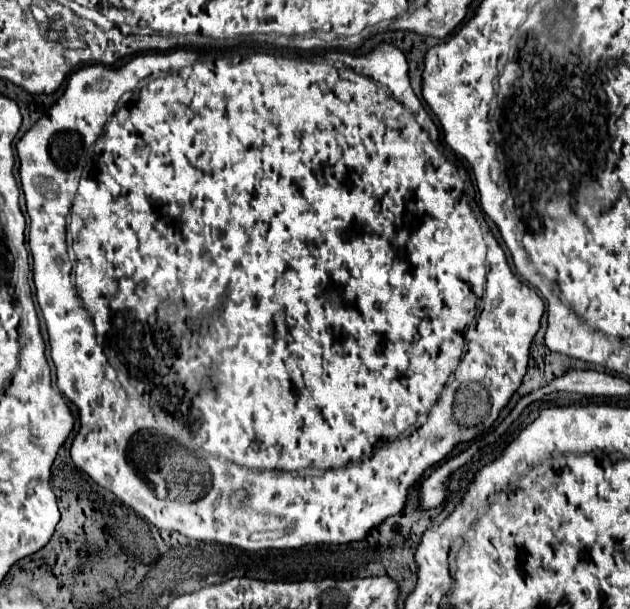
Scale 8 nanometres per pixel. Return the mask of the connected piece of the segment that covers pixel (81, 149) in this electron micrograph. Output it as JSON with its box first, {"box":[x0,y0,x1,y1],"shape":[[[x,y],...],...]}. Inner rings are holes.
{"box":[17,42,545,552],"shape":[[[383,42],[383,44],[379,44],[379,46],[377,46],[377,48],[373,48],[373,50],[371,50],[371,52],[367,52],[367,54],[363,54],[363,56],[351,56],[351,54],[345,54],[345,52],[327,52],[327,54],[325,54],[325,62],[313,62],[313,60],[301,60],[301,58],[287,58],[287,56],[275,56],[275,54],[263,54],[263,52],[253,52],[253,54],[241,54],[241,52],[207,52],[207,54],[199,54],[199,52],[193,52],[193,50],[185,50],[185,48],[179,48],[179,50],[175,50],[175,52],[157,52],[157,54],[139,54],[139,56],[135,56],[135,58],[131,58],[131,60],[129,60],[129,62],[127,62],[127,64],[123,64],[123,66],[121,66],[121,68],[107,68],[107,66],[103,66],[103,64],[89,64],[89,66],[83,66],[83,68],[79,68],[79,70],[77,70],[77,72],[73,72],[73,74],[71,74],[71,78],[69,78],[69,82],[67,82],[67,88],[65,88],[65,92],[63,92],[63,96],[61,96],[61,98],[59,98],[59,100],[57,100],[57,102],[55,102],[55,104],[53,104],[53,106],[51,106],[51,108],[49,108],[49,112],[47,112],[47,114],[45,114],[45,116],[41,116],[41,118],[39,118],[39,120],[37,120],[37,122],[35,122],[35,124],[33,124],[33,126],[31,126],[31,128],[29,128],[29,130],[27,130],[27,132],[25,132],[25,136],[23,136],[23,138],[21,138],[21,140],[19,140],[19,142],[17,142],[17,157],[18,157],[18,159],[19,159],[19,162],[21,162],[21,166],[19,166],[19,176],[21,176],[21,188],[23,188],[23,192],[24,192],[24,195],[25,195],[25,199],[26,199],[26,208],[27,208],[27,214],[29,214],[29,218],[31,218],[31,224],[29,224],[29,248],[31,248],[31,256],[33,256],[33,282],[35,282],[35,296],[37,296],[37,302],[39,302],[39,308],[40,308],[40,310],[41,310],[41,312],[42,312],[42,315],[43,315],[43,318],[44,318],[44,319],[45,319],[45,324],[47,324],[47,332],[48,332],[48,334],[49,334],[49,344],[50,344],[50,346],[51,346],[51,358],[55,358],[55,366],[57,366],[57,388],[59,388],[59,390],[61,390],[61,392],[63,392],[63,394],[65,394],[65,396],[67,396],[67,398],[69,398],[69,396],[73,396],[73,398],[75,398],[75,404],[77,404],[77,408],[79,408],[79,422],[81,422],[81,428],[79,428],[79,432],[77,432],[77,436],[75,436],[75,440],[73,440],[73,446],[71,446],[71,458],[73,458],[73,464],[75,464],[75,466],[77,466],[77,468],[81,468],[81,470],[83,470],[83,472],[87,472],[87,474],[89,474],[89,476],[91,476],[91,478],[93,478],[93,480],[95,480],[95,482],[97,482],[97,484],[99,484],[99,486],[103,486],[103,488],[107,488],[107,490],[111,490],[111,492],[113,492],[113,494],[115,494],[115,496],[117,496],[117,498],[119,498],[119,500],[121,500],[121,502],[123,502],[123,504],[127,504],[127,506],[129,506],[129,508],[133,508],[133,510],[135,510],[135,512],[137,512],[137,514],[141,514],[141,516],[143,516],[143,518],[147,518],[147,520],[149,520],[149,522],[151,522],[151,524],[153,524],[153,526],[157,526],[157,528],[169,528],[169,530],[177,530],[177,532],[181,532],[181,534],[183,534],[183,536],[187,536],[187,538],[193,538],[193,540],[213,540],[213,542],[219,542],[219,544],[229,544],[229,546],[237,546],[237,548],[243,548],[243,550],[251,550],[251,552],[259,552],[259,550],[285,550],[285,548],[301,548],[301,546],[305,546],[305,544],[321,544],[321,542],[327,542],[327,544],[347,544],[347,542],[353,542],[353,540],[361,540],[361,538],[363,538],[363,536],[365,536],[365,534],[367,534],[367,532],[369,532],[369,530],[371,530],[371,528],[377,528],[377,526],[379,526],[379,524],[381,524],[381,522],[383,522],[383,520],[387,520],[387,518],[389,518],[389,516],[395,516],[395,514],[399,514],[399,512],[403,512],[403,508],[405,508],[405,504],[407,504],[407,498],[409,498],[409,492],[411,492],[411,488],[413,488],[413,486],[415,486],[415,484],[417,484],[417,482],[419,482],[419,480],[421,480],[421,478],[423,478],[423,474],[425,474],[425,470],[427,470],[427,468],[431,468],[431,466],[433,466],[433,464],[439,464],[439,462],[443,462],[443,460],[445,460],[445,458],[447,458],[447,456],[449,456],[449,454],[451,454],[451,452],[453,452],[453,450],[455,450],[455,448],[457,448],[457,446],[459,446],[459,444],[467,444],[467,442],[473,442],[473,440],[477,440],[477,436],[479,436],[479,434],[487,434],[487,432],[489,432],[489,428],[491,428],[491,426],[493,426],[493,422],[495,422],[495,420],[497,420],[497,418],[499,418],[499,412],[501,412],[501,410],[503,410],[503,408],[505,408],[505,406],[507,406],[507,402],[509,402],[509,400],[511,400],[511,396],[513,396],[513,394],[515,394],[515,390],[517,390],[517,388],[519,388],[519,386],[521,386],[521,380],[523,380],[523,376],[525,376],[525,372],[527,372],[527,362],[529,362],[529,348],[531,348],[531,342],[533,342],[533,338],[535,338],[535,334],[537,334],[537,330],[539,330],[539,322],[541,322],[541,316],[543,316],[543,310],[545,310],[545,306],[543,306],[543,300],[541,300],[541,298],[539,298],[539,294],[537,294],[537,292],[535,292],[535,290],[531,290],[531,288],[529,288],[529,286],[525,286],[525,284],[521,284],[521,280],[517,280],[517,276],[515,276],[515,274],[513,274],[513,272],[511,272],[511,268],[509,268],[509,264],[507,264],[507,258],[505,258],[505,252],[503,252],[503,250],[501,250],[501,248],[499,248],[499,244],[497,244],[497,240],[495,240],[495,236],[493,236],[493,234],[491,234],[491,230],[489,230],[489,226],[487,226],[487,224],[485,224],[485,222],[486,222],[486,220],[485,220],[485,216],[484,216],[484,214],[483,214],[483,213],[482,213],[482,212],[481,212],[481,210],[480,210],[480,208],[473,208],[473,209],[474,209],[474,210],[475,210],[475,211],[476,211],[476,212],[477,212],[477,213],[476,213],[476,212],[474,212],[474,211],[473,211],[473,210],[471,210],[471,206],[469,206],[469,203],[470,203],[470,202],[469,202],[469,200],[467,200],[467,196],[465,196],[465,190],[463,190],[463,180],[461,180],[461,176],[462,176],[462,177],[463,177],[463,179],[464,179],[464,181],[465,181],[465,182],[469,182],[469,180],[470,180],[470,177],[469,177],[469,174],[468,174],[468,173],[467,173],[467,171],[466,171],[466,170],[465,170],[465,168],[464,168],[464,167],[460,167],[460,171],[458,171],[458,172],[457,172],[457,168],[455,168],[455,164],[453,164],[453,162],[451,162],[451,160],[449,160],[449,158],[447,158],[447,156],[445,156],[445,154],[443,154],[443,152],[441,152],[441,150],[439,150],[439,148],[437,148],[437,146],[435,146],[435,144],[433,144],[433,142],[435,142],[435,140],[433,140],[433,136],[439,136],[439,130],[437,130],[437,126],[435,126],[435,124],[433,124],[433,120],[431,120],[431,116],[429,116],[429,114],[427,114],[427,110],[425,110],[425,108],[423,108],[423,104],[421,104],[421,100],[419,100],[419,98],[417,98],[417,96],[415,96],[415,92],[413,92],[413,88],[411,88],[411,84],[409,84],[409,66],[407,66],[407,60],[405,60],[405,56],[403,56],[403,52],[401,52],[401,50],[399,50],[399,48],[395,48],[395,46],[393,46],[393,44],[387,44],[387,42]],[[69,210],[71,210],[71,222],[70,222],[70,225],[69,225],[69,231],[70,231],[70,233],[71,233],[71,235],[72,235],[72,239],[73,239],[73,250],[75,250],[75,258],[77,258],[77,268],[75,268],[75,276],[77,276],[77,280],[75,280],[75,286],[77,286],[77,290],[79,290],[79,294],[81,294],[81,298],[83,298],[83,306],[85,306],[85,308],[87,308],[87,310],[85,310],[85,308],[83,308],[83,306],[81,306],[81,300],[79,300],[79,298],[77,298],[77,290],[75,290],[75,288],[73,288],[73,284],[71,284],[71,262],[69,262],[69,258],[67,258],[67,230],[65,230],[65,228],[67,228],[67,214],[69,214]],[[157,438],[163,438],[163,440],[165,440],[165,442],[167,442],[167,446],[165,446],[165,450],[163,450],[163,452],[165,452],[165,454],[167,454],[167,458],[171,458],[171,460],[175,460],[175,454],[179,454],[179,450],[183,450],[183,454],[187,454],[187,456],[193,456],[193,458],[183,458],[183,464],[151,464],[151,444],[153,444],[153,446],[155,446],[155,440],[157,440]]]}

